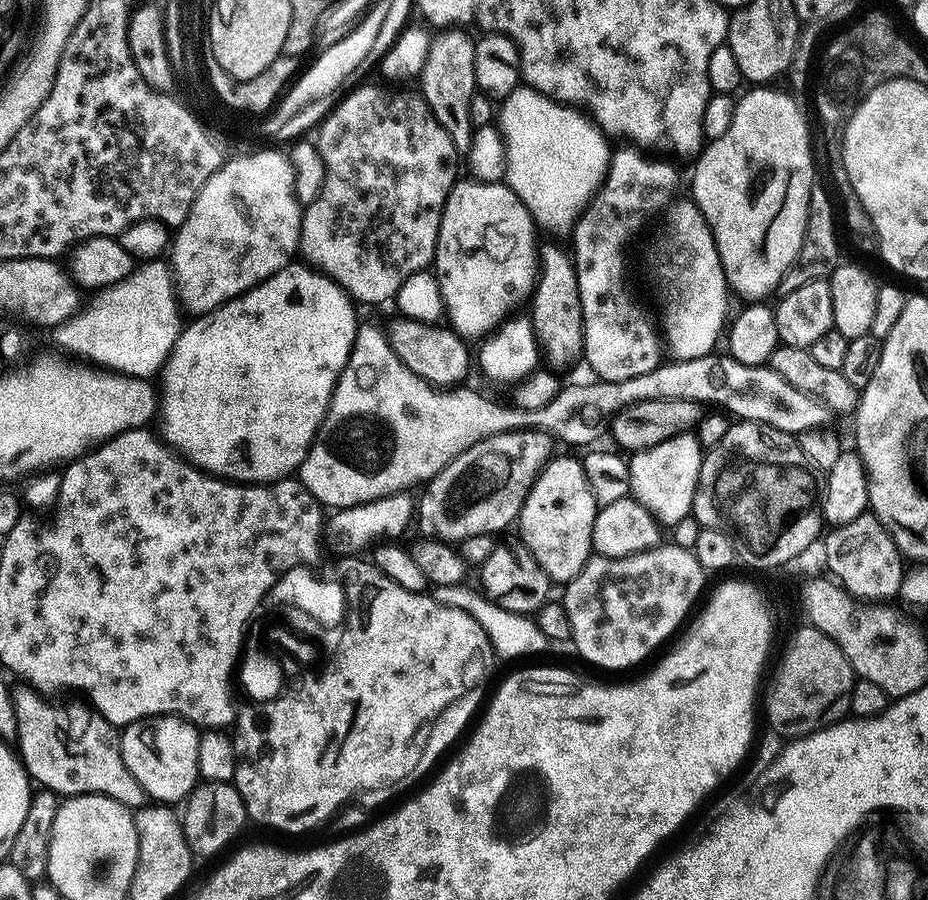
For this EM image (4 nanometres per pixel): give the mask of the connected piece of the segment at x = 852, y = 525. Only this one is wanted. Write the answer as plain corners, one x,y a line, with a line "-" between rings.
865,514
833,527
829,532
832,533
829,536
827,533
822,540
824,560
833,572
831,575
835,583
845,592
866,602
882,602
892,598
888,596
895,597
899,593
906,564
900,555
900,549
892,540
892,535
884,529
879,518
873,514

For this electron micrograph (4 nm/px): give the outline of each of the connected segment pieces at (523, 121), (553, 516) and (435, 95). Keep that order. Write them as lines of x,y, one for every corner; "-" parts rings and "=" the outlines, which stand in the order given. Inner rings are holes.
515,87
509,96
499,101
498,108
498,132
502,137
502,176
508,189
532,216
532,223
537,229
571,233
585,208
592,203
593,196
604,183
604,176
608,172
610,149
604,145
605,139
586,120
584,122
574,116
576,114
569,107
557,104
555,100
529,88
=
558,456
549,459
526,494
518,529
521,542
532,555
531,563
549,581
557,580
564,586
582,570
592,552
592,527
598,506
587,489
584,469
579,462
572,456
=
458,28
437,32
440,33
431,37
425,60
418,71
418,92
431,109
434,119
451,135
456,126
456,100
472,100
476,88
473,78
473,54
476,44
474,40
471,41
464,33
458,31

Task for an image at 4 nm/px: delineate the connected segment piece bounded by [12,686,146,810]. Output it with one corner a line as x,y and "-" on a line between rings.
20,686
12,696
18,722
18,756
29,777
37,785
40,783
41,789
60,798
107,796
133,810
145,807
146,797
142,786
124,765
120,745
114,736
112,740
113,729
103,716
83,703
73,706
71,716
47,704
40,696
43,695
39,691
28,686

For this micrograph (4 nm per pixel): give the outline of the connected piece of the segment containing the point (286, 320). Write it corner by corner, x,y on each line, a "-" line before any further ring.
284,267
276,272
268,280
261,280
256,287
245,292
243,296
223,304
211,314
201,315
188,329
181,331
176,338
176,345
164,361
158,381
158,420
160,418
160,432
163,443
169,444
187,463
200,469
205,474
211,474
216,478
223,478
228,482
235,482
241,486
272,486
281,480
287,480
299,469
301,462
306,458
308,447
312,445
312,439
316,431
320,429
320,423
328,412
328,402
332,392
336,389
336,380
340,372
348,364
348,356
352,352
352,346
356,342
357,309
353,301
341,292
335,285
319,275
307,276
304,272
291,272
291,267

